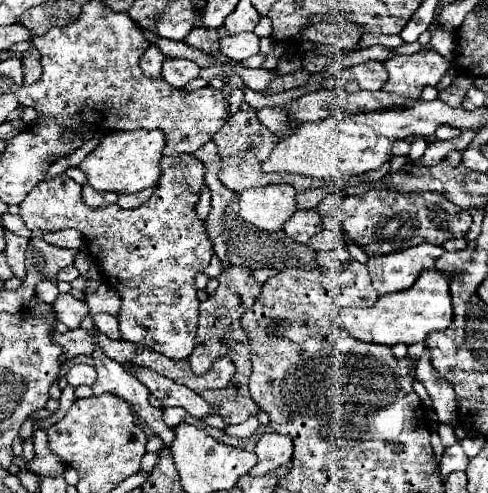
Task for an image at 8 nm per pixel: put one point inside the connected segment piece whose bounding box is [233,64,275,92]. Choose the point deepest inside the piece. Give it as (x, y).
(257, 79)

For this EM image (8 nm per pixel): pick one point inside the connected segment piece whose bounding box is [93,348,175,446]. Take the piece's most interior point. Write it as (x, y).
(113, 378)

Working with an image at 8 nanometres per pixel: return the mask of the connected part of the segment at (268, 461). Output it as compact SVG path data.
M263 434L255 444L255 454L259 456L257 466L251 470L253 476L265 476L279 466L291 462L293 442L283 434Z

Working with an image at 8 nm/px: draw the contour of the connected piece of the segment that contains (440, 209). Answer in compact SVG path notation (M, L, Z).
M369 190L363 196L343 198L340 208L323 219L323 229L339 232L347 244L351 258L365 265L368 256L389 254L399 248L417 246L421 242L441 244L447 238L463 238L469 226L471 214L451 204L443 194L437 192L401 194L387 190Z

